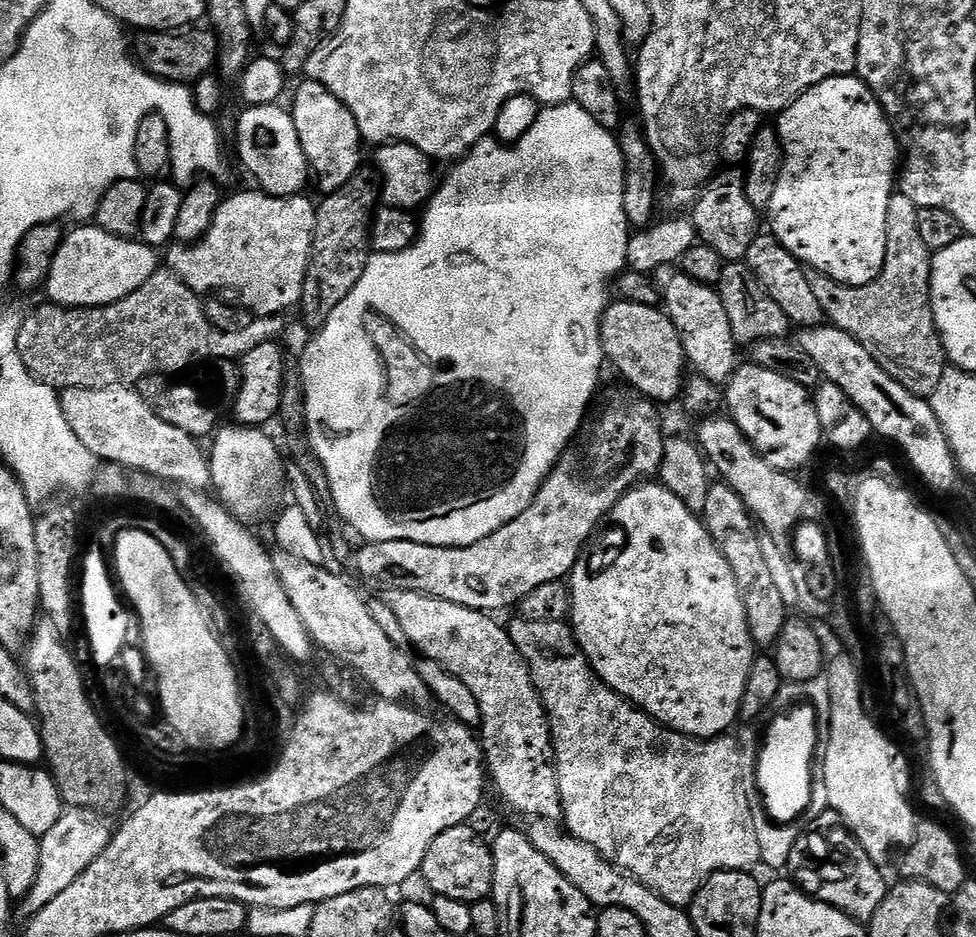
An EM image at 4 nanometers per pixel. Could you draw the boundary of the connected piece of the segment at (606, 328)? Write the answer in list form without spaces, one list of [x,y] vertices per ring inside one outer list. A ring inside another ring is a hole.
[[[617,299],[609,303],[600,321],[600,341],[609,365],[620,371],[620,376],[632,388],[641,392],[645,401],[653,405],[668,404],[681,399],[686,379],[686,361],[682,338],[674,330],[674,322],[659,307],[642,306],[638,302]]]

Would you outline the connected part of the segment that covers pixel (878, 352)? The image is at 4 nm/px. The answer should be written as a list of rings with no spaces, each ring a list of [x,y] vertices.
[[[894,194],[890,198],[890,206],[886,210],[886,262],[874,282],[861,288],[848,288],[813,268],[807,269],[806,282],[810,282],[814,298],[818,298],[825,317],[835,327],[854,337],[880,363],[882,370],[886,370],[886,374],[898,381],[911,396],[931,398],[934,390],[938,390],[938,382],[942,382],[946,357],[944,343],[936,332],[932,317],[933,253],[929,252],[926,242],[922,242],[922,234],[918,230],[919,213],[920,209],[910,198],[902,194]]]

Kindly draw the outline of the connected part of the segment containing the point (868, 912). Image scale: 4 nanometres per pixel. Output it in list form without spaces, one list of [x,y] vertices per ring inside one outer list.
[[[843,826],[820,828],[813,840],[810,836],[805,834],[798,838],[798,842],[788,859],[788,868],[800,875],[800,880],[798,879],[800,891],[820,900],[823,904],[829,904],[830,907],[836,908],[840,912],[845,912],[854,920],[871,921],[873,914],[878,910],[878,906],[882,906],[882,902],[887,898],[890,887],[889,881],[882,878],[880,868],[874,866],[874,862],[868,857],[861,844],[856,841],[856,837]]]

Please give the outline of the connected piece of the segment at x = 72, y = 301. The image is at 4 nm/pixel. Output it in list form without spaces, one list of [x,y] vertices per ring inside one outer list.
[[[76,226],[73,232],[65,235],[50,266],[47,299],[53,304],[63,304],[65,308],[104,308],[134,294],[142,282],[158,271],[156,254],[155,247],[135,239],[112,236],[95,226]]]

